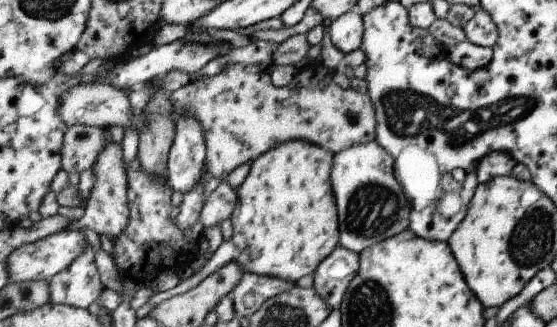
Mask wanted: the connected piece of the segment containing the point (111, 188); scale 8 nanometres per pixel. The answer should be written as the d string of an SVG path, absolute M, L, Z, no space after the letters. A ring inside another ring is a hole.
M111 141L111 146L103 152L99 162L93 166L97 182L93 191L89 193L89 200L85 206L85 216L81 220L73 220L67 230L80 230L89 228L95 230L97 234L105 235L113 241L117 236L123 234L123 230L129 226L131 218L131 208L129 208L129 178L125 164L123 164L123 146Z

